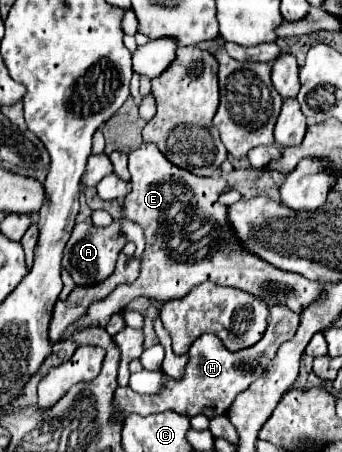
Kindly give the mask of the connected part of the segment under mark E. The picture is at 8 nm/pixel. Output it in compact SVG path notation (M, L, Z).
M142 143L138 149L130 153L130 183L132 191L124 199L124 215L134 219L144 229L146 249L142 253L142 273L138 281L132 285L116 287L106 299L92 303L84 317L74 321L60 341L72 337L80 327L106 327L110 315L120 313L132 299L136 297L154 297L156 301L180 299L192 287L210 281L216 285L238 287L242 291L250 291L258 295L268 305L286 303L292 311L300 311L310 303L310 299L318 299L318 283L310 281L302 275L278 271L270 267L270 263L262 263L254 255L246 255L246 251L238 251L238 243L234 243L234 235L226 227L226 207L218 203L218 191L226 187L224 177L196 177L188 171L174 167L152 143Z

